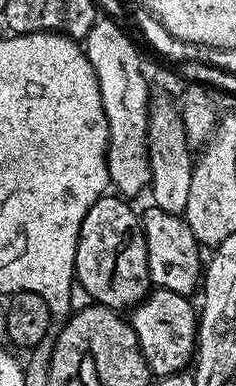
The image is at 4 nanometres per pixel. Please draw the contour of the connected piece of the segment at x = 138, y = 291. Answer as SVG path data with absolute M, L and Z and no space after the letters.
M90 212L81 222L81 235L77 238L77 251L73 261L76 281L82 282L89 289L90 299L96 300L100 305L109 306L112 310L124 311L124 306L133 308L145 299L150 293L151 279L149 276L149 253L147 240L142 223L133 214L126 218L108 218L105 214Z

